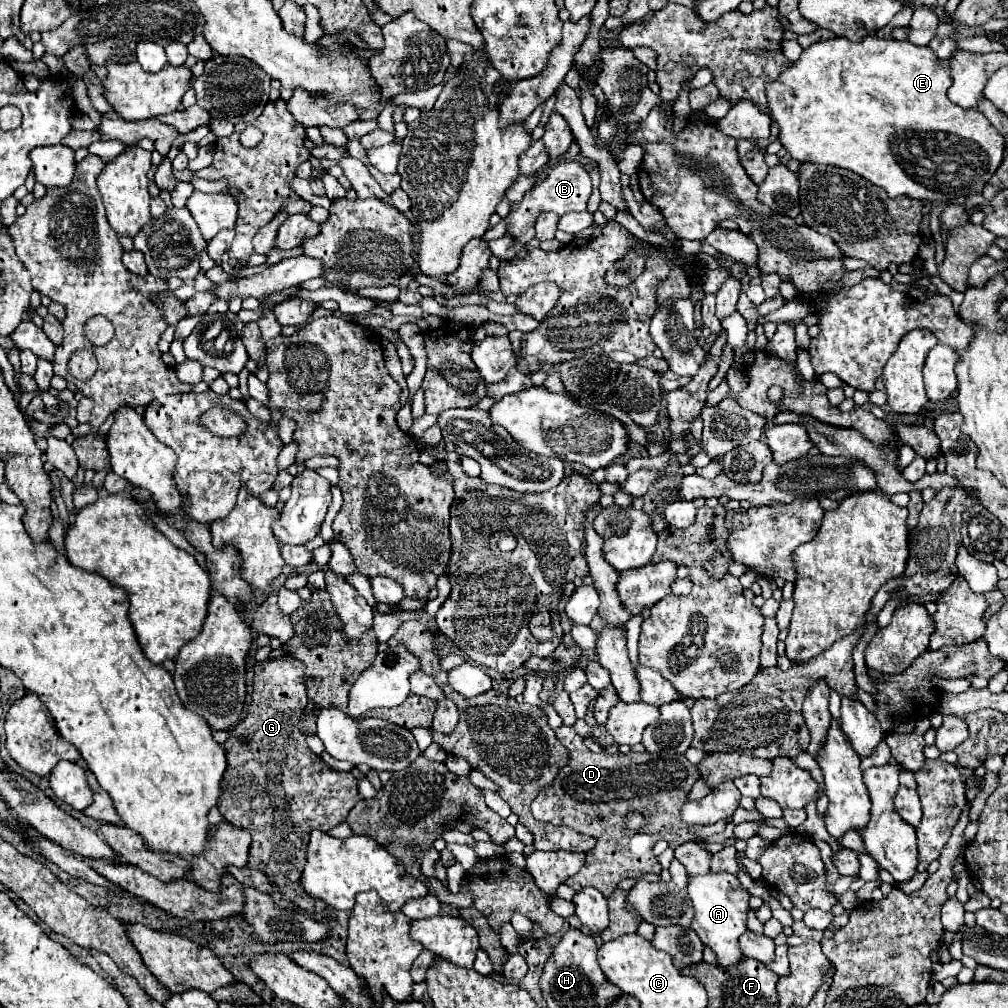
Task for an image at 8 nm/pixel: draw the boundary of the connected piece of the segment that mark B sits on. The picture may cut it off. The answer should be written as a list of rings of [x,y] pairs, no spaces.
[[[560,162],[558,166],[550,168],[546,178],[538,182],[534,188],[530,188],[520,202],[512,204],[512,210],[506,216],[506,230],[514,240],[526,246],[536,234],[534,222],[542,212],[554,212],[558,216],[564,216],[568,212],[582,212],[586,210],[590,194],[592,194],[592,182],[588,172],[578,162]]]

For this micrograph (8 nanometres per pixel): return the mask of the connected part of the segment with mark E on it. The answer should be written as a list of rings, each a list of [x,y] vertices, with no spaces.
[[[866,36],[862,38],[862,42],[834,38],[826,42],[816,42],[810,48],[806,48],[794,66],[784,70],[778,76],[778,80],[768,84],[768,108],[770,108],[770,118],[780,126],[780,142],[792,158],[800,162],[828,164],[828,166],[840,166],[840,168],[852,170],[860,174],[862,178],[870,180],[872,184],[884,188],[890,198],[908,196],[908,198],[932,200],[932,202],[952,202],[954,198],[960,198],[960,196],[982,194],[982,188],[1002,164],[1004,138],[998,134],[998,130],[994,130],[994,126],[990,126],[990,122],[980,110],[962,110],[960,106],[952,104],[946,96],[950,86],[952,86],[952,78],[950,78],[948,60],[940,60],[928,46],[914,46],[912,42],[900,42],[894,38],[876,38],[876,36]]]

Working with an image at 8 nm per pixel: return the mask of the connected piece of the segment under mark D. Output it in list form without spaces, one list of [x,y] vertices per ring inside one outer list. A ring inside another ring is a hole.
[[[560,726],[556,730],[558,740],[566,746],[570,760],[558,772],[552,786],[540,790],[532,802],[532,814],[536,820],[560,824],[586,832],[598,838],[594,850],[586,852],[584,868],[566,880],[576,892],[586,886],[594,886],[606,898],[610,898],[614,886],[626,878],[636,878],[640,874],[660,874],[660,864],[653,854],[654,844],[666,840],[672,848],[688,842],[694,836],[708,838],[723,832],[726,820],[707,826],[690,826],[682,822],[680,810],[688,802],[688,794],[694,782],[700,778],[696,764],[690,764],[684,754],[650,754],[650,752],[628,752],[628,754],[606,754],[592,752],[577,734],[574,726]],[[634,796],[634,798],[618,798]],[[628,812],[640,812],[646,824],[639,830],[628,830],[624,826],[624,816]],[[630,831],[634,832],[630,834]],[[630,837],[632,838],[630,840]]]

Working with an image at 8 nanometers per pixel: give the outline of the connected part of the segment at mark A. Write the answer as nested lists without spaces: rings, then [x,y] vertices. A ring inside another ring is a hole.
[[[710,872],[706,876],[690,876],[688,894],[690,894],[690,900],[696,910],[692,928],[700,936],[704,946],[714,950],[718,966],[738,964],[744,958],[744,954],[740,950],[740,936],[748,930],[746,918],[750,912],[750,906],[748,906],[750,894],[746,892],[746,888],[732,874],[726,874],[726,872],[712,874]]]

